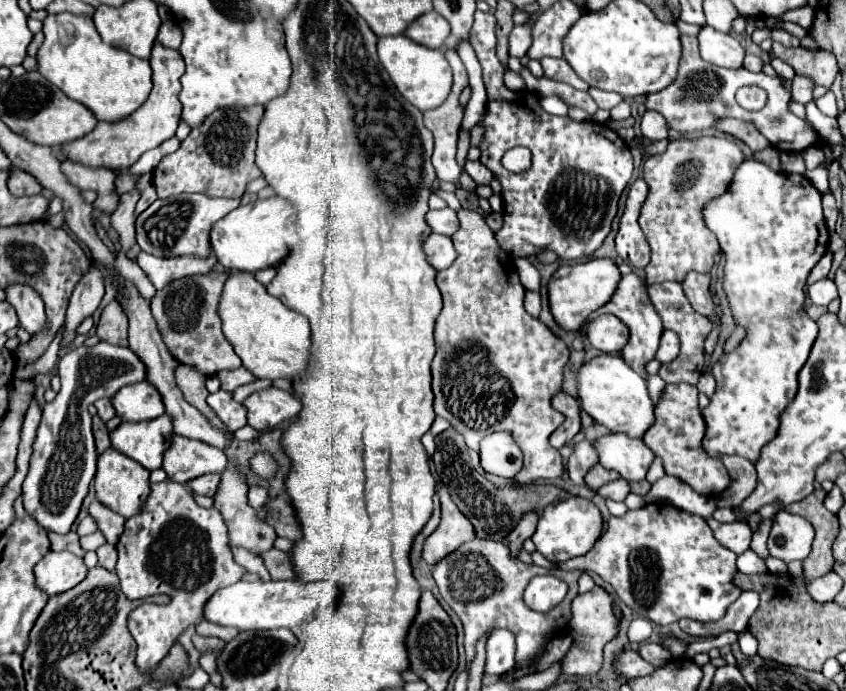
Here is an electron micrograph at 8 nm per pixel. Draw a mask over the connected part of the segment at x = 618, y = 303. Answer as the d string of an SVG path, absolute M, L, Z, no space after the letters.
M636 273L624 275L622 281L620 281L620 285L618 285L618 291L612 297L612 301L608 305L604 305L602 309L598 309L594 315L602 315L602 313L612 313L612 315L616 315L620 321L624 321L628 325L630 335L628 343L622 350L623 359L638 375L646 377L644 365L650 359L654 359L660 335L664 331L662 319L658 319L658 313L656 313L650 297L648 297L648 285L646 285L646 281L642 281L642 277L636 275Z

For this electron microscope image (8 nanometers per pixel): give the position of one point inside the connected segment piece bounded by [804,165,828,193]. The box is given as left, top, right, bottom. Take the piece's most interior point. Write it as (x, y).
(819, 178)

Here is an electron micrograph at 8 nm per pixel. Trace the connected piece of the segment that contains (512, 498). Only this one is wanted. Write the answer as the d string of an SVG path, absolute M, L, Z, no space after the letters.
M452 427L436 435L436 453L432 461L434 461L436 473L440 475L442 483L448 487L452 501L474 525L476 537L482 537L482 539L502 541L504 537L508 537L508 533L514 529L520 517L524 517L524 513L528 511L540 513L546 505L564 497L564 491L550 483L518 485L514 479L504 479L504 477L486 473L480 465L478 451L472 451L466 445L464 437L458 435L458 431L454 431Z

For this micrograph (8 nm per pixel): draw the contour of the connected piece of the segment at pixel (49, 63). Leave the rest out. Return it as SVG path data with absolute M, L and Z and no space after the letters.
M58 13L58 15L48 15L44 19L44 43L38 51L38 71L52 81L56 87L60 87L68 97L80 101L86 105L100 121L120 121L132 111L136 111L150 95L152 91L152 69L146 59L138 59L122 49L106 45L100 37L98 31L94 29L92 17L82 17L74 13Z

